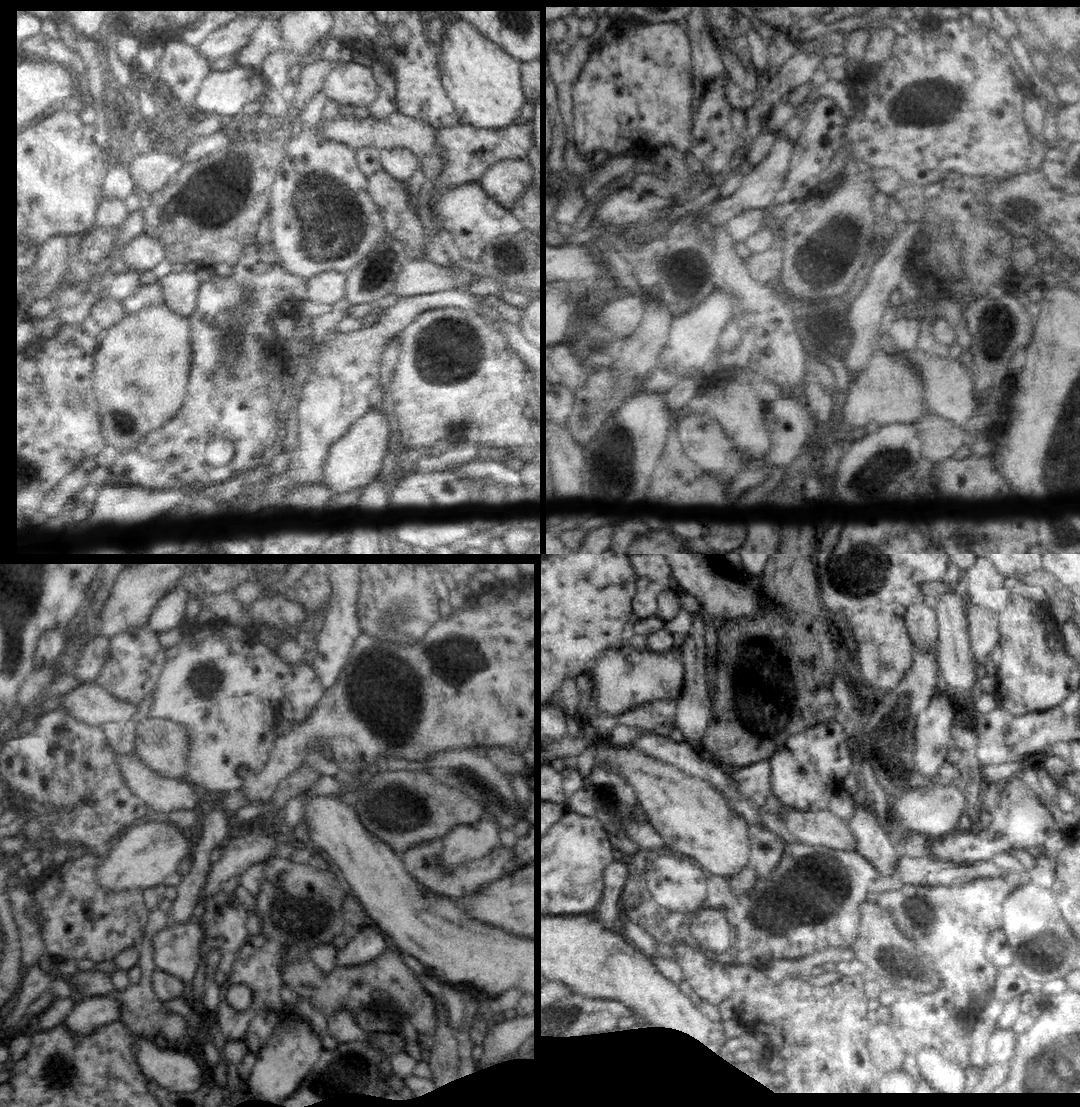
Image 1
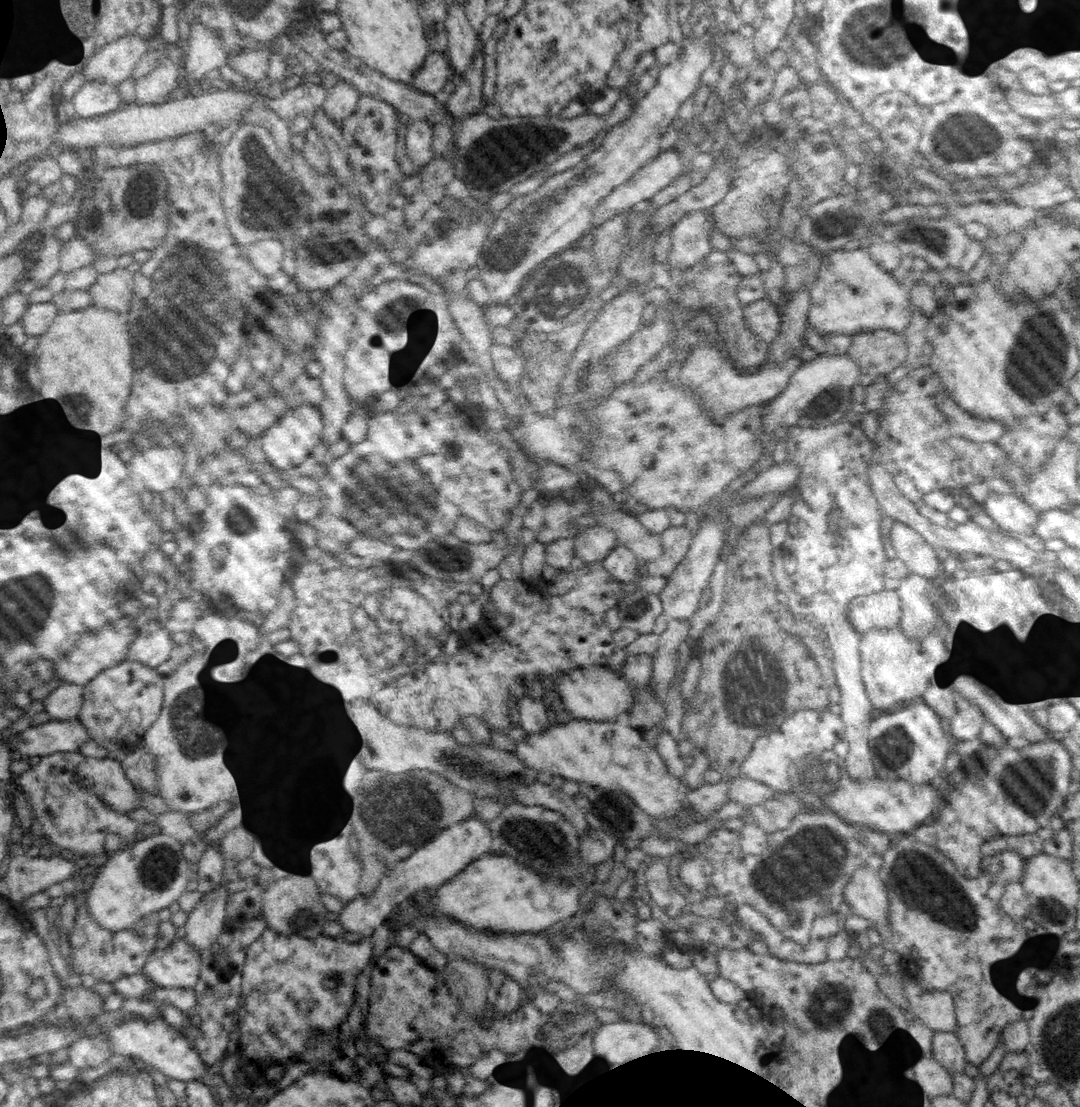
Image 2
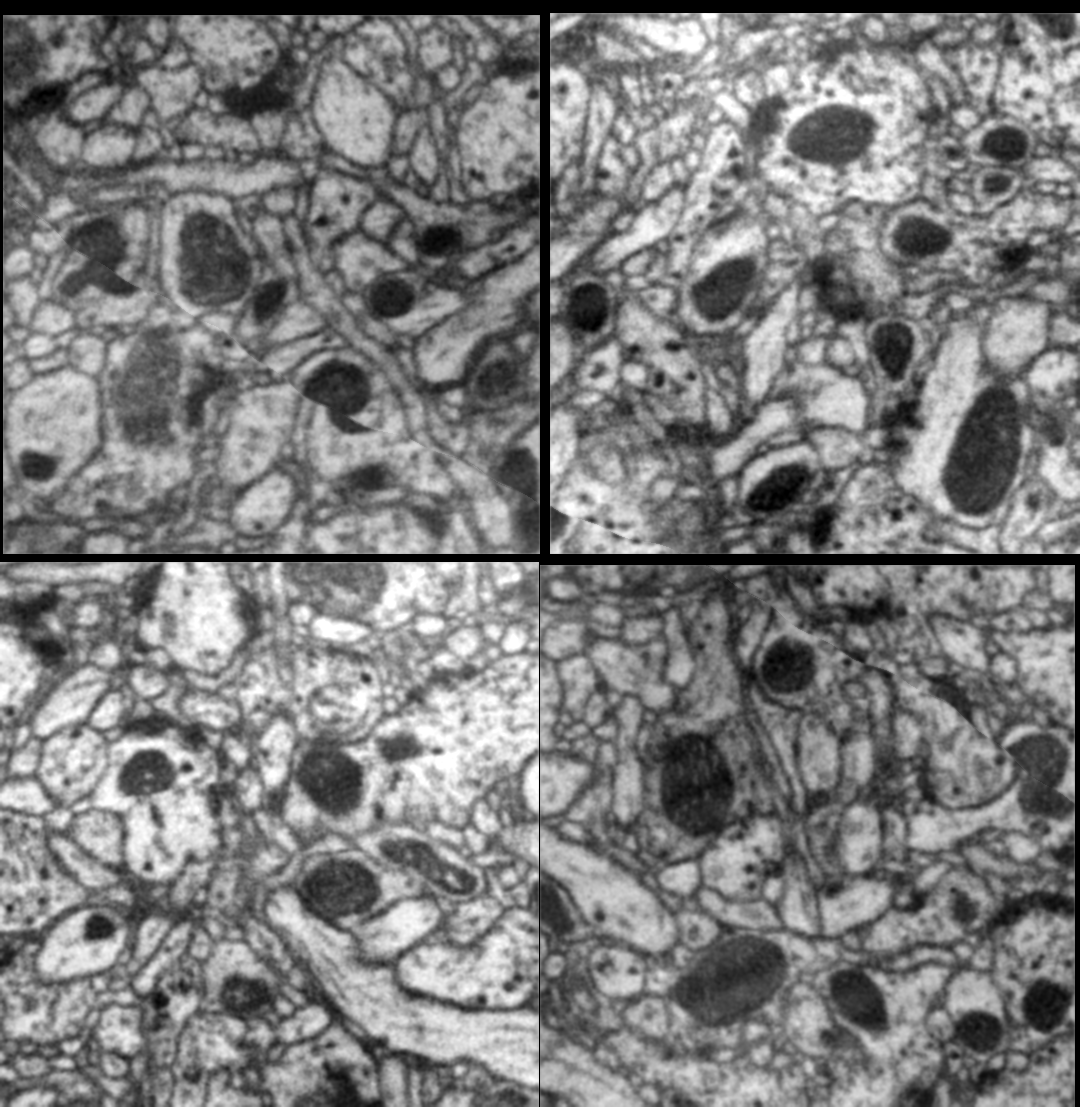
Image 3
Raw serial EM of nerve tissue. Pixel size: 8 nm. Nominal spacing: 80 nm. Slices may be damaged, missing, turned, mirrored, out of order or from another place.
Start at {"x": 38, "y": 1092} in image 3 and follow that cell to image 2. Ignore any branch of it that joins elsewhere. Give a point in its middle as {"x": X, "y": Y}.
{"x": 90, "y": 1052}

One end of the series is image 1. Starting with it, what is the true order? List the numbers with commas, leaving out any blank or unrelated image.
1, 3, 2

